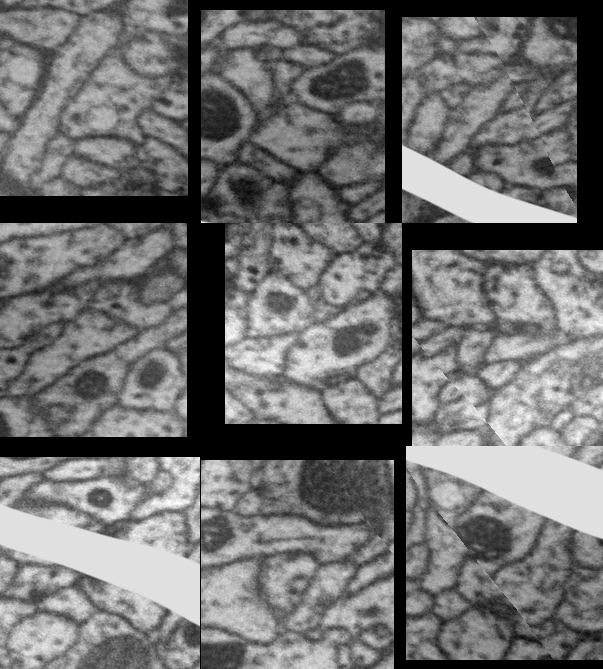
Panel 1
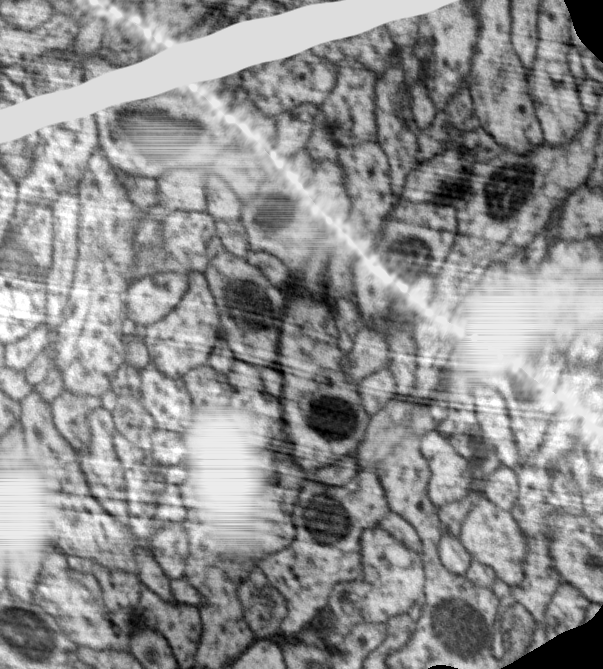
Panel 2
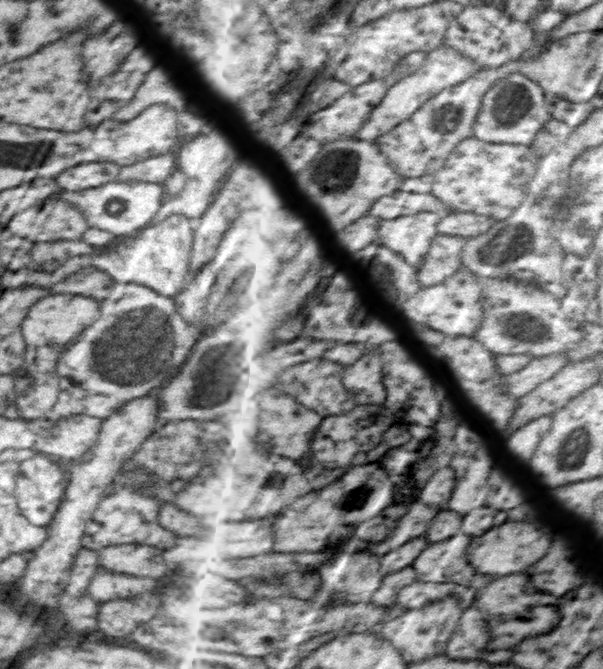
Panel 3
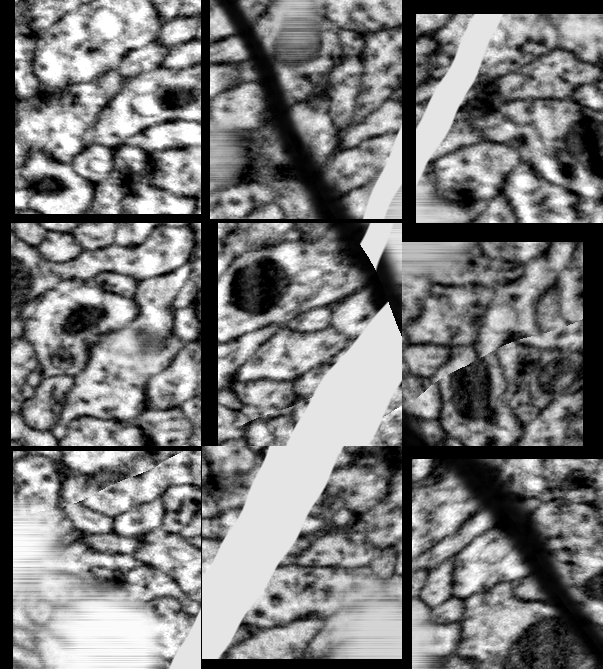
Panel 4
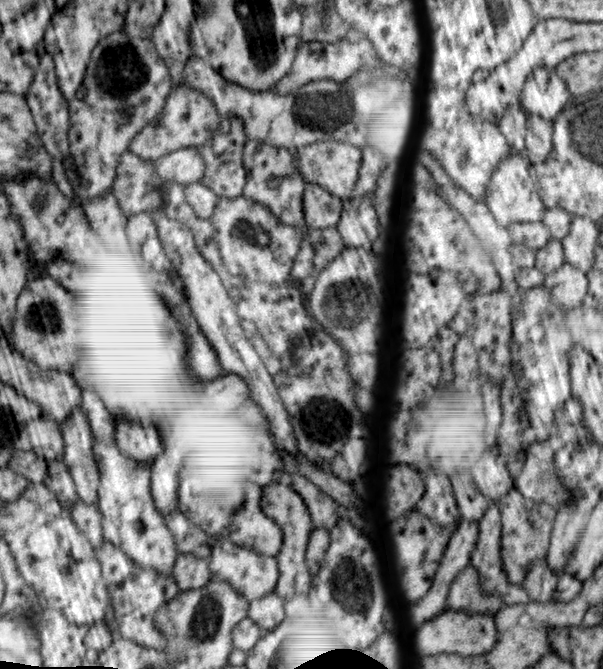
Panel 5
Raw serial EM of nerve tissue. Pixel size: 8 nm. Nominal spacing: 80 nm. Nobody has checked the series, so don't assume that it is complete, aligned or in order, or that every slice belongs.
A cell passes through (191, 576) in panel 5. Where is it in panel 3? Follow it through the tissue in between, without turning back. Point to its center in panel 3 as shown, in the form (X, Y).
(91, 176)

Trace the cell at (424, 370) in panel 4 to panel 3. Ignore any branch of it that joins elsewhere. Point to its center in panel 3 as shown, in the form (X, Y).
(452, 306)

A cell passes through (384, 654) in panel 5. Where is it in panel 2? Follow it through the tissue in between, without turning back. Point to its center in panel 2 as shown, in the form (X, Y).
(346, 660)

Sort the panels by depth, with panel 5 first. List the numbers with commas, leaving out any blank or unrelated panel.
5, 4, 2, 3, 1

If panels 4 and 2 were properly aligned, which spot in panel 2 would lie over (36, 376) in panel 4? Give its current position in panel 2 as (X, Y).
(348, 630)

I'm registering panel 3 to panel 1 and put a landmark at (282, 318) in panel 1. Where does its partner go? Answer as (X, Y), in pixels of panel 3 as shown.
(276, 492)

